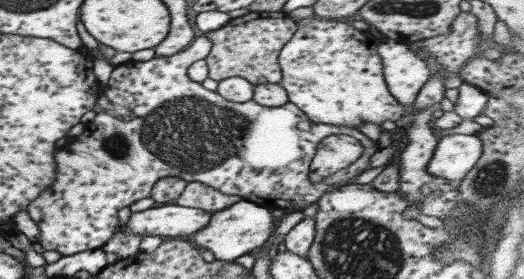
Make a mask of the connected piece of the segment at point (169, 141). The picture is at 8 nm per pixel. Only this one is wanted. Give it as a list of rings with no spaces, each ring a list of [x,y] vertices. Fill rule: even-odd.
[[[202,35],[177,54],[155,56],[145,62],[131,59],[114,67],[102,92],[117,111],[97,113],[93,120],[85,123],[83,133],[74,137],[70,143],[61,144],[55,151],[55,181],[26,208],[39,227],[37,242],[45,250],[71,256],[85,250],[101,249],[119,231],[119,210],[149,198],[153,185],[165,177],[203,183],[223,194],[239,196],[244,201],[268,208],[310,213],[325,192],[335,186],[345,185],[369,170],[369,159],[379,147],[359,128],[317,124],[292,103],[281,107],[265,107],[253,100],[247,103],[228,102],[217,91],[211,91],[196,80],[191,80],[188,68],[197,60],[205,59],[210,50],[211,39]],[[331,135],[353,136],[363,144],[363,154],[347,168],[341,168],[313,183],[309,179],[311,160],[318,144]]]

